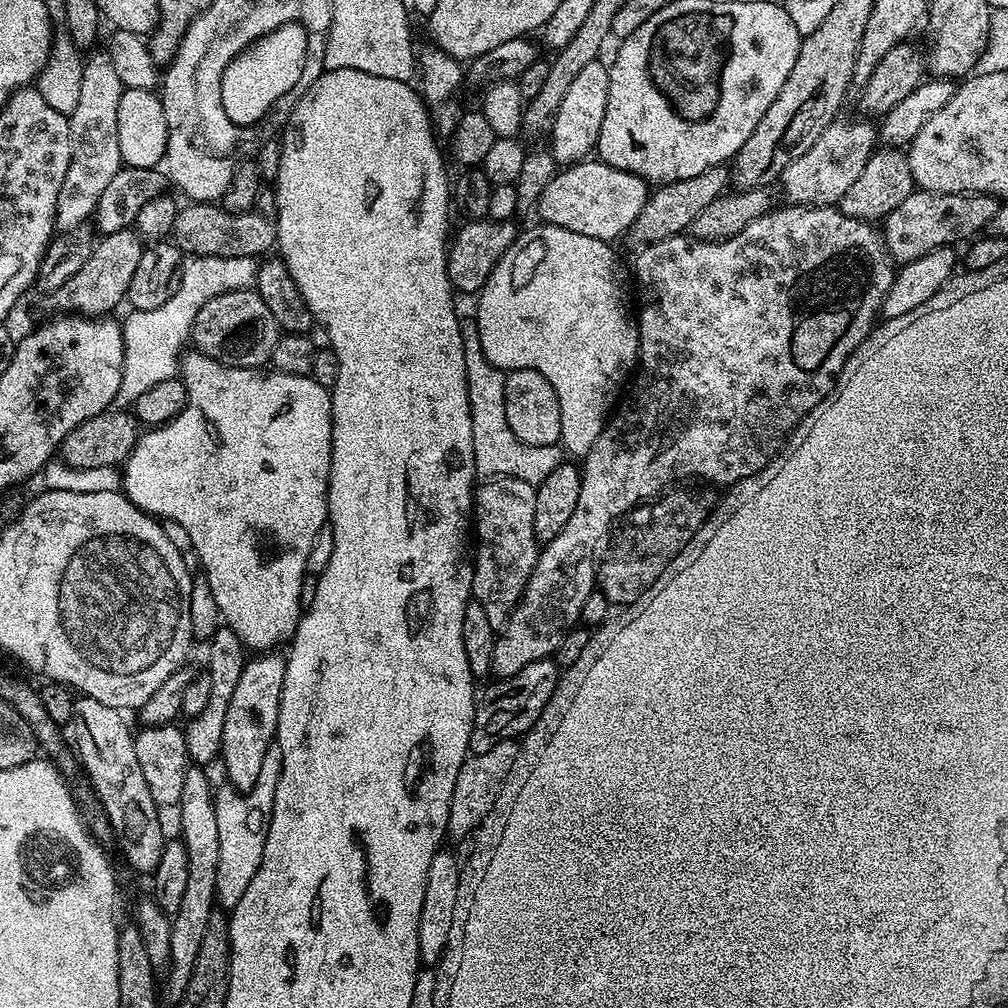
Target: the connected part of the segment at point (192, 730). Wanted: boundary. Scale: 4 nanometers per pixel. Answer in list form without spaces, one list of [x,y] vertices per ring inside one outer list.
[[[221,626],[215,632],[212,639],[207,641],[206,648],[208,648],[206,679],[210,684],[210,700],[206,702],[206,708],[200,714],[187,721],[188,724],[184,728],[184,742],[188,747],[189,757],[200,766],[208,765],[219,757],[226,706],[230,706],[234,686],[238,686],[238,678],[246,663],[246,649],[243,642],[234,634],[234,630],[230,630],[227,626]]]

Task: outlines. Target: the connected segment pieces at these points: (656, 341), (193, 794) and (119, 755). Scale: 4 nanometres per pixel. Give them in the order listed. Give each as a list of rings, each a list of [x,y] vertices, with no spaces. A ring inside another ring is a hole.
[[[788,204],[787,206],[773,207],[771,212],[762,214],[762,218],[754,218],[754,222],[750,222],[750,226],[746,226],[746,230],[738,230],[738,234],[734,234],[730,238],[725,240],[693,240],[691,236],[687,234],[681,234],[679,236],[671,236],[666,238],[662,242],[654,242],[653,244],[645,244],[639,249],[640,252],[636,256],[636,276],[634,272],[634,284],[640,287],[640,312],[638,308],[638,327],[640,329],[640,355],[638,357],[638,373],[640,377],[636,380],[636,389],[632,392],[632,397],[624,404],[624,409],[620,413],[613,415],[611,419],[607,421],[602,430],[602,434],[598,438],[598,442],[594,442],[594,446],[588,451],[588,455],[583,457],[582,471],[580,474],[580,481],[582,482],[582,491],[578,493],[578,506],[574,506],[574,514],[570,514],[570,518],[566,521],[566,526],[562,526],[562,530],[558,530],[558,534],[554,539],[547,541],[539,549],[536,565],[534,570],[530,574],[530,578],[526,582],[524,587],[524,593],[519,602],[516,603],[516,608],[508,616],[508,619],[504,621],[502,627],[499,629],[496,636],[496,645],[492,651],[492,670],[491,675],[496,678],[503,678],[506,676],[513,676],[518,674],[518,670],[522,670],[522,666],[530,666],[530,662],[538,662],[539,660],[547,660],[555,653],[556,648],[562,642],[566,633],[566,625],[572,626],[580,620],[580,611],[582,610],[582,604],[586,598],[589,597],[593,589],[598,584],[598,563],[596,559],[599,558],[600,552],[604,552],[608,548],[608,539],[613,539],[614,528],[612,532],[612,523],[619,518],[623,512],[631,510],[632,506],[640,499],[646,496],[652,496],[655,492],[660,491],[666,487],[667,484],[672,483],[674,480],[682,480],[685,477],[692,478],[694,476],[700,476],[702,479],[712,482],[714,484],[725,484],[725,486],[731,486],[737,483],[739,480],[745,480],[750,478],[754,474],[758,474],[762,469],[768,467],[777,456],[781,455],[782,447],[780,443],[788,436],[788,431],[795,426],[799,425],[801,421],[812,415],[815,412],[816,407],[820,405],[825,398],[827,398],[836,383],[837,375],[841,368],[846,366],[846,362],[854,354],[854,350],[860,348],[862,341],[869,339],[873,335],[872,323],[876,320],[876,315],[881,315],[884,299],[886,294],[890,290],[892,283],[896,281],[897,269],[894,267],[894,261],[891,256],[888,255],[888,248],[884,245],[884,238],[881,229],[877,227],[875,223],[867,220],[859,220],[858,218],[850,218],[844,212],[840,211],[836,206],[813,206],[811,204]]]
[[[189,766],[186,770],[186,782],[182,785],[182,798],[178,805],[180,811],[179,839],[186,850],[186,891],[182,893],[182,906],[171,913],[172,929],[170,930],[171,961],[166,969],[168,975],[169,1001],[180,999],[186,982],[190,978],[190,970],[194,966],[194,958],[198,954],[198,946],[202,946],[202,938],[206,938],[208,919],[214,910],[216,899],[216,879],[218,878],[218,818],[214,803],[214,792],[208,781],[205,769],[200,766]]]
[[[80,696],[72,701],[70,731],[76,735],[76,752],[100,799],[97,800],[99,807],[104,809],[115,839],[120,839],[125,862],[136,872],[151,874],[158,866],[158,858],[162,858],[166,835],[160,825],[161,809],[156,807],[154,798],[150,798],[146,777],[134,754],[133,729],[128,729],[124,716],[119,708],[111,708],[89,696]]]

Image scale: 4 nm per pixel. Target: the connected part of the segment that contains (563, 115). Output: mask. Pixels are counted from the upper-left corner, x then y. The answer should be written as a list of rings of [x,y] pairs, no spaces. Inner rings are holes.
[[[600,60],[586,65],[574,78],[570,90],[566,90],[566,98],[562,98],[562,106],[558,106],[556,121],[550,133],[550,149],[557,165],[578,164],[595,149],[596,139],[602,130],[602,118],[606,114],[606,98],[608,97],[608,69]]]

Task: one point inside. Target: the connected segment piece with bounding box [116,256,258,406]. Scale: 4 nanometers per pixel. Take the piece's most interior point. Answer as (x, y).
(151, 339)

